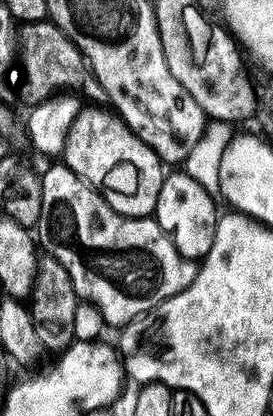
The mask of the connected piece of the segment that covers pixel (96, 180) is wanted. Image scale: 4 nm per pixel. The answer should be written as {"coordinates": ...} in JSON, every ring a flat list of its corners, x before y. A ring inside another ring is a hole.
{"coordinates":[[81,107,76,112,66,134,63,163,67,164,71,172,78,174,85,182,92,185,118,214,152,216,158,206,158,193,162,191,162,182,166,175,165,165,159,154,142,138,134,135,115,111,104,108]]}

